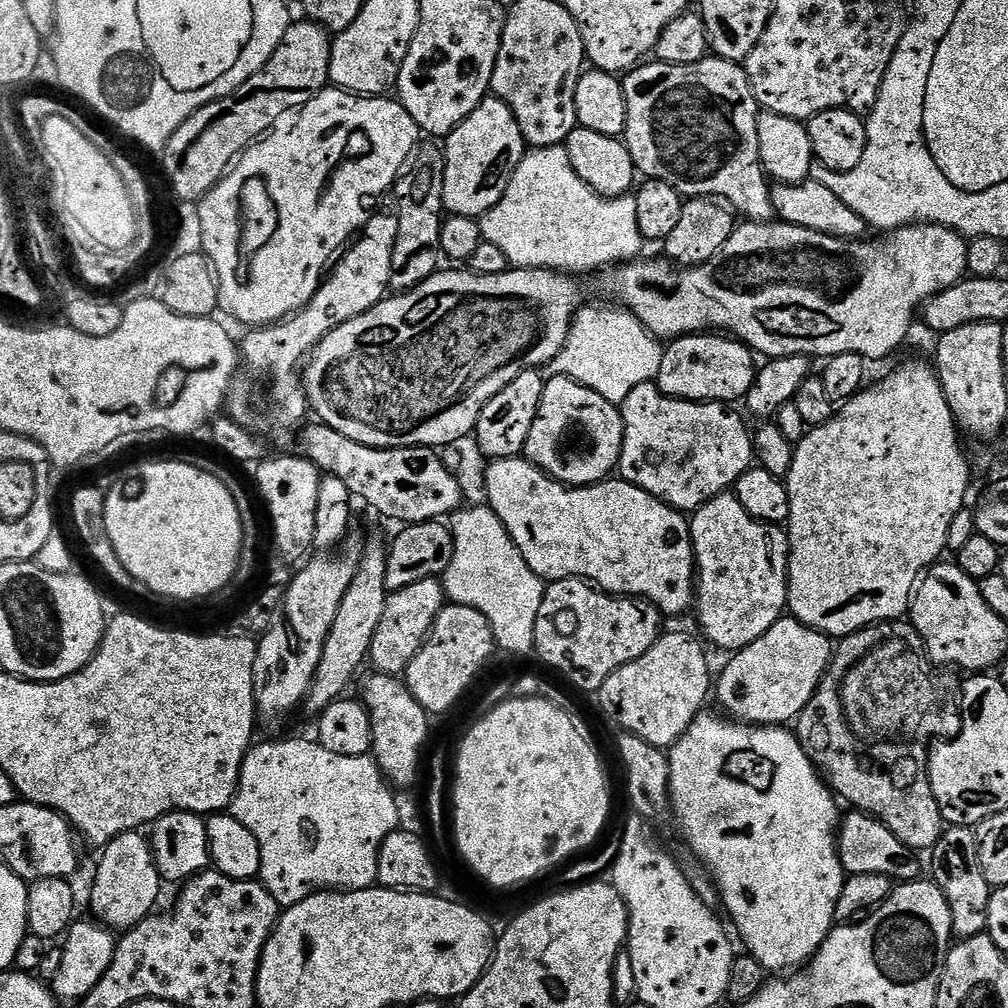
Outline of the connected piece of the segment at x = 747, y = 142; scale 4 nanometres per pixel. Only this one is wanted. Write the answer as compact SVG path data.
M705 58L687 64L678 66L677 64L666 64L663 62L641 63L632 69L623 77L624 97L626 98L626 110L628 111L628 121L624 127L622 137L627 144L632 161L636 163L636 171L641 177L650 180L661 180L674 190L678 190L680 195L685 198L715 198L723 202L733 213L739 214L748 222L768 222L776 216L776 211L772 205L772 190L769 177L766 175L764 166L760 162L760 151L758 150L758 118L761 114L761 107L756 103L752 87L748 81L748 76L744 73L743 67L735 60L721 60L719 58Z

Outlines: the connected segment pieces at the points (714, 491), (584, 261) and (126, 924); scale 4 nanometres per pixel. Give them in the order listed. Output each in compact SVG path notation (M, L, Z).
M655 383L634 386L619 405L624 423L624 441L618 465L619 479L646 490L654 498L670 505L677 512L691 514L710 498L729 491L754 464L753 433L748 432L740 416L731 407L694 400L676 400L666 396Z
M564 146L532 148L525 151L523 158L520 160L520 165L514 170L514 174L506 186L506 194L485 216L479 217L479 222L481 237L494 242L494 246L498 246L502 250L502 254L506 254L509 265L514 268L545 268L551 272L581 274L580 272L588 272L591 268L598 267L599 264L608 264L604 266L619 266L629 260L635 260L643 253L640 251L646 247L644 236L638 230L638 206L636 205L635 195L629 194L627 196L613 196L611 198L599 196L590 186L586 186L586 182L582 182L582 178L578 178L574 166L570 166L570 154L567 147Z
M140 830L118 834L118 838L103 845L101 852L104 853L92 880L91 915L105 928L123 934L153 915L155 908L152 907L159 902L162 887L158 866L154 862L149 837Z

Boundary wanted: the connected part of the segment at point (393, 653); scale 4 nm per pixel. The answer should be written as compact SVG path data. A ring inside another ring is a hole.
M439 579L414 582L414 586L389 592L386 610L382 610L382 622L378 622L374 642L370 642L367 663L373 664L376 667L373 669L381 676L403 677L414 654L418 654L418 650L428 639L428 634L445 603L444 585Z

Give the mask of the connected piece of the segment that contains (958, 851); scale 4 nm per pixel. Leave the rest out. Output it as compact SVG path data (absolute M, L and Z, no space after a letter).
M948 826L938 838L938 842L930 850L932 856L931 879L946 894L946 902L950 906L950 922L952 934L956 940L965 940L987 933L987 907L993 892L992 885L986 882L986 874L982 874L982 866L978 858L976 833L968 826Z

